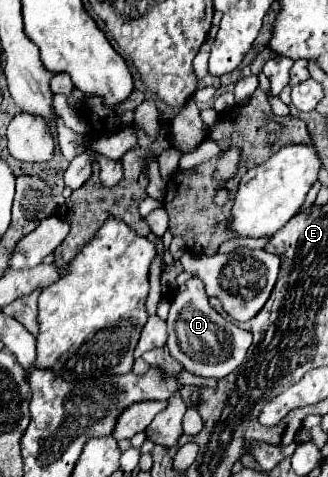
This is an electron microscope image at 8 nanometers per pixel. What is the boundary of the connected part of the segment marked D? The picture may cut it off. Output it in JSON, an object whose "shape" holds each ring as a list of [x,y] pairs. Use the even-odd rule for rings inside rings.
{"shape":[[[192,276],[186,284],[182,284],[172,300],[170,314],[168,314],[168,348],[178,362],[182,362],[184,370],[194,376],[222,380],[234,368],[242,364],[246,352],[252,344],[252,334],[238,328],[236,324],[222,318],[210,304],[204,292],[202,282]]]}

